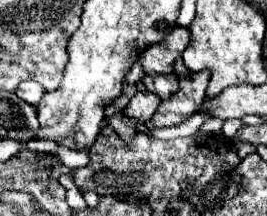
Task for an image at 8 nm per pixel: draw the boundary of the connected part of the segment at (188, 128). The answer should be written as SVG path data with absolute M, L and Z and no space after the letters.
M200 112L196 113L179 126L149 130L144 123L139 123L137 129L139 132L153 135L163 141L168 141L193 135L210 118L212 117L208 112Z

